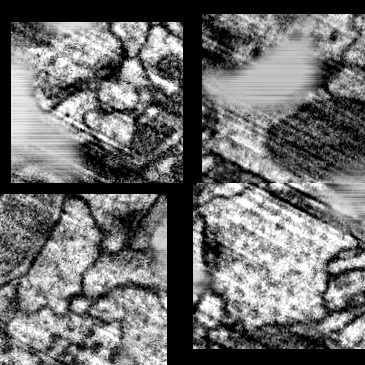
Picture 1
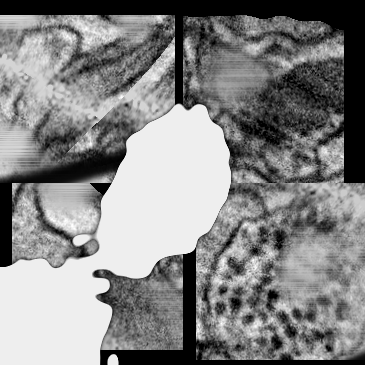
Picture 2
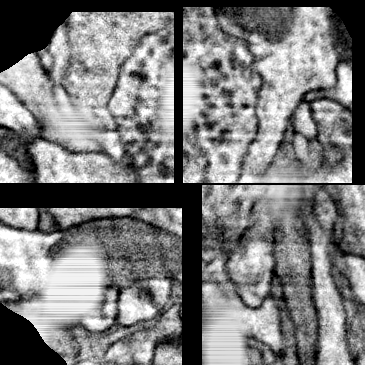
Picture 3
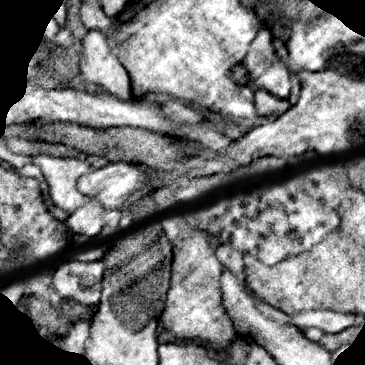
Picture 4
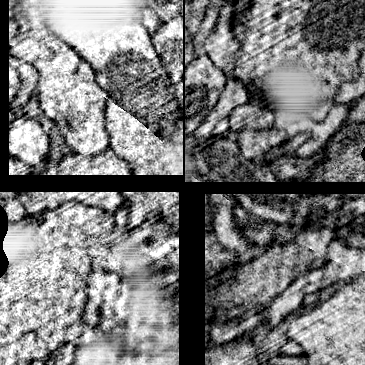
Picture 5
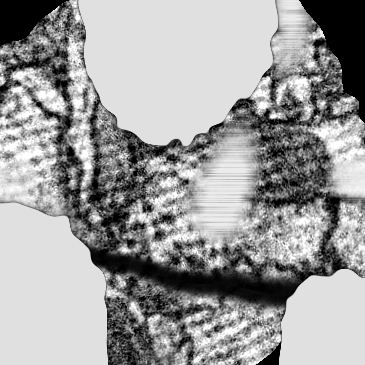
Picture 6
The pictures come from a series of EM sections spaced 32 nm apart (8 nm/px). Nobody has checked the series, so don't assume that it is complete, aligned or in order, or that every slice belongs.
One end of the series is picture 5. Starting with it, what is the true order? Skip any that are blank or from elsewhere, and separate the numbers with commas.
5, 1, 6, 4, 3, 2

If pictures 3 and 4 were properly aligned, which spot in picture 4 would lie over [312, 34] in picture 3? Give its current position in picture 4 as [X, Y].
[356, 97]

